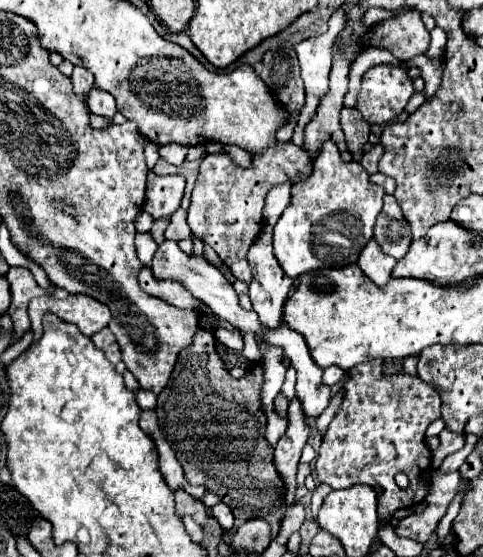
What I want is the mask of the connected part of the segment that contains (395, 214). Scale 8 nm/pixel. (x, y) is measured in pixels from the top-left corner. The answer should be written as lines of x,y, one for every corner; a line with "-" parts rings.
388,194
384,196
384,208
378,216
374,238
378,240
382,252
394,256
396,260
400,260
412,244
410,226
406,224
394,196
388,196

